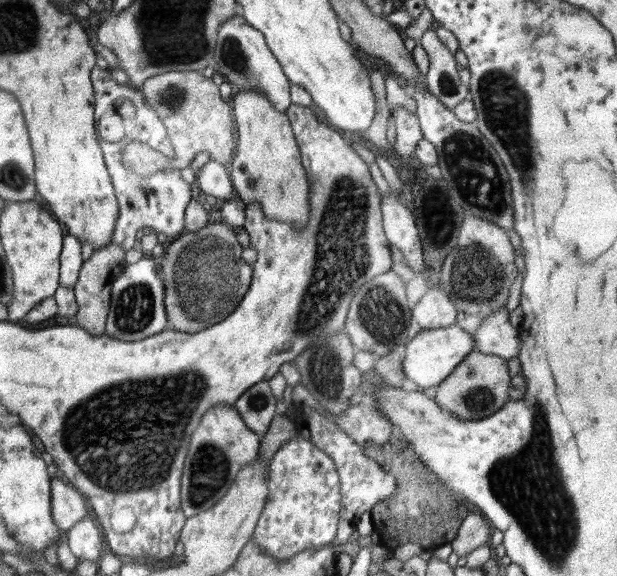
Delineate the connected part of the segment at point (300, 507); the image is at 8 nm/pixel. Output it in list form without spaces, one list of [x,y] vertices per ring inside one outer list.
[[[297,433],[275,452],[268,466],[267,501],[252,536],[259,550],[275,560],[287,560],[307,548],[331,545],[342,505],[340,476],[333,459]]]

